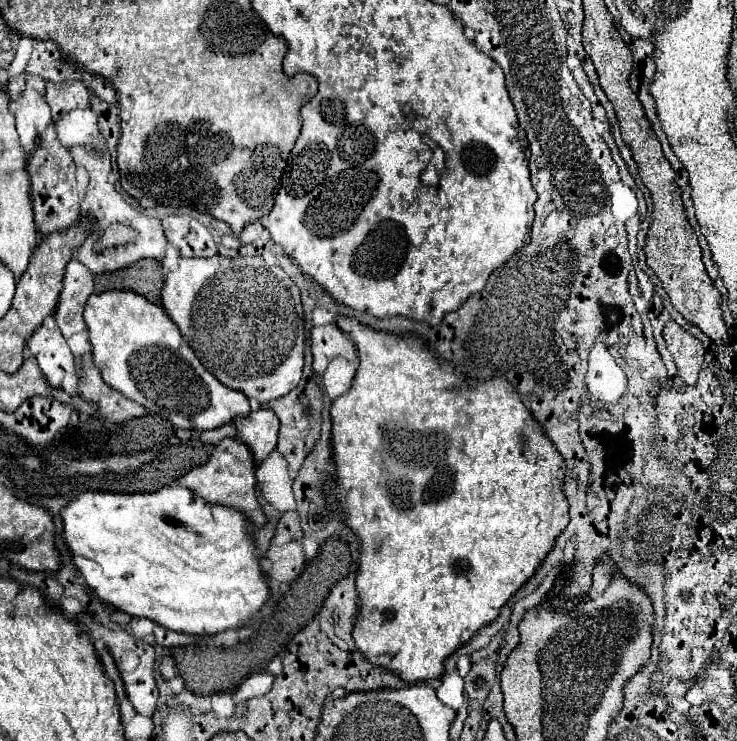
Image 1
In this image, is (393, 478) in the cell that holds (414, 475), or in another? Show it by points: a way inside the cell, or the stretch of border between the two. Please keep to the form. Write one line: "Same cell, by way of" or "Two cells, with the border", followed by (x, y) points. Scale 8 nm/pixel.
Same cell, by way of (403, 471)

